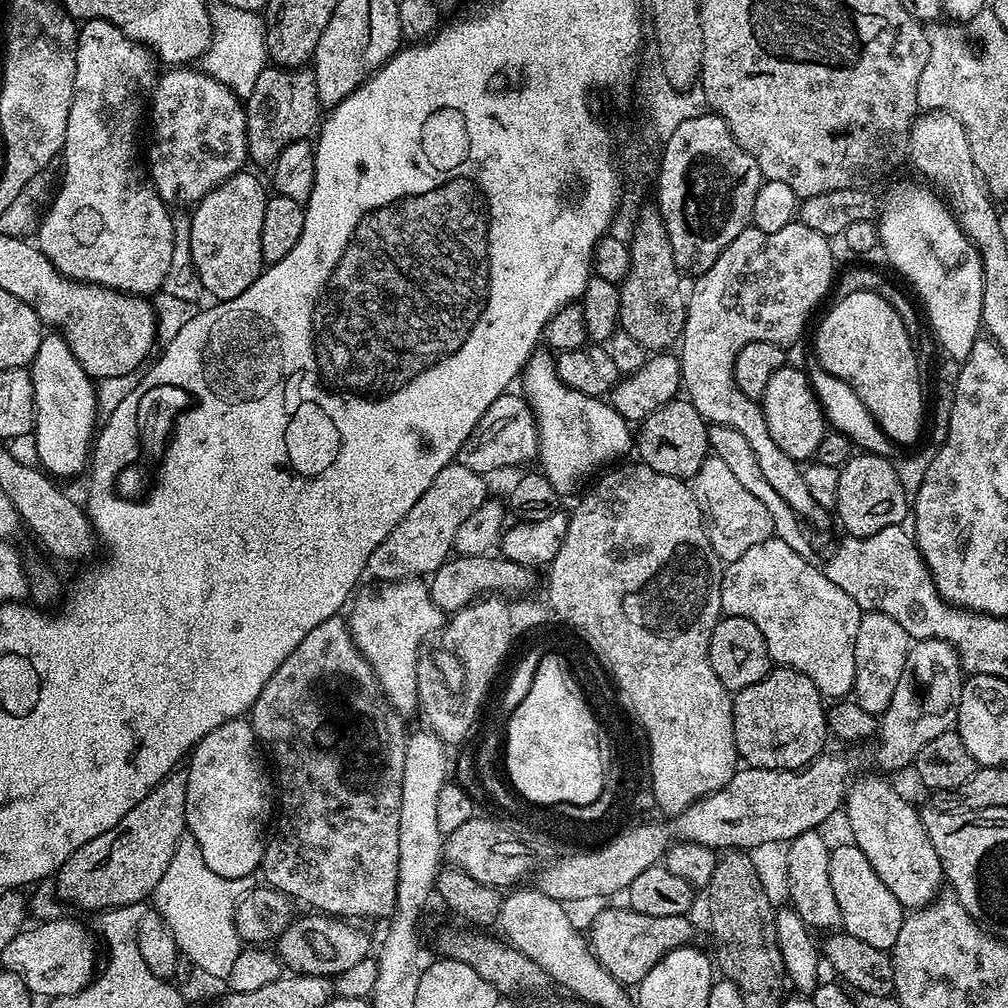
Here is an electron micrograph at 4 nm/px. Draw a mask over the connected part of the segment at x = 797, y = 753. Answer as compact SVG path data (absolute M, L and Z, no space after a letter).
M773 667L766 678L754 682L754 686L746 686L735 693L732 717L737 757L750 768L782 770L783 772L795 772L797 768L805 768L825 751L824 739L829 739L830 736L825 711L825 697L820 695L818 686L814 686L814 682L810 682L806 674L793 668Z

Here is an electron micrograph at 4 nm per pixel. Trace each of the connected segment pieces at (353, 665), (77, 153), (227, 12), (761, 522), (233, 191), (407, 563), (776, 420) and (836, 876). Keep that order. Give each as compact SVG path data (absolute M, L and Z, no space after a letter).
M337 614L326 618L326 622L318 622L298 646L274 670L270 682L262 686L262 694L253 702L250 709L250 723L256 732L260 744L269 752L272 760L280 771L278 782L278 815L274 820L276 833L267 837L264 845L262 873L263 883L267 887L283 892L293 901L301 900L309 904L309 909L320 914L337 918L356 918L352 916L384 916L391 917L396 908L396 887L398 886L398 814L402 802L402 766L406 762L406 746L408 736L404 732L405 719L397 712L395 706L384 697L378 678L370 666L370 662L360 652L360 648L352 640L352 631L348 629L348 621L343 615Z
M85 20L79 25L76 37L76 77L74 78L74 98L70 106L70 118L66 126L66 138L64 139L64 150L62 161L64 160L64 181L60 184L60 193L56 197L51 197L46 211L43 213L38 229L38 247L42 254L52 263L61 276L73 281L86 284L101 284L103 288L113 288L116 292L127 292L133 296L151 297L161 291L164 287L164 279L170 265L170 256L174 249L174 230L172 222L174 219L169 205L156 193L156 188L152 185L151 179L146 175L142 167L142 160L136 157L136 135L140 132L140 108L136 104L124 104L127 100L132 100L140 91L151 89L154 84L152 76L152 64L154 57L144 45L136 40L130 39L121 28L111 24L109 20Z
M226 2L213 3L210 8L212 18L212 41L198 61L200 71L210 78L222 82L234 95L246 98L258 82L258 74L269 63L268 47L264 41L264 22L257 13L238 10Z
M708 455L698 474L691 477L690 487L705 518L710 546L714 546L714 554L725 565L734 563L750 550L750 546L758 546L758 542L773 535L772 519L766 506L738 483L738 478L734 478L734 473L723 464L722 458Z
M248 170L222 182L195 205L190 219L190 253L203 291L217 301L233 300L260 277L266 265L262 258L262 218L266 214L266 184Z
M455 462L447 464L438 474L438 478L434 478L434 482L426 490L426 494L422 494L422 498L418 498L418 502L414 502L410 514L406 514L406 518L402 518L402 522L398 522L398 526L394 526L394 530L390 530L390 534L386 534L382 546L378 546L378 550L374 550L374 554L370 554L367 575L373 576L373 581L387 582L424 578L439 570L445 560L453 555L452 543L458 534L458 526L462 526L462 522L466 522L466 518L470 518L470 514L474 510L478 510L478 506L482 506L484 500L489 499L488 484L484 480L487 479L481 473L466 470L466 466Z
M785 366L779 368L770 382L767 383L762 407L766 418L766 426L770 426L770 438L774 438L774 442L778 442L778 447L782 449L782 454L790 454L790 458L794 458L798 462L811 461L817 455L819 444L824 440L826 433L826 421L824 412L820 408L819 400L812 391L808 373L803 367L791 368L791 366Z
M845 842L830 851L830 886L834 889L834 899L838 901L840 923L843 931L854 938L862 938L869 946L890 950L898 942L898 934L904 925L906 910L890 894L886 882L874 874L870 858L854 843Z

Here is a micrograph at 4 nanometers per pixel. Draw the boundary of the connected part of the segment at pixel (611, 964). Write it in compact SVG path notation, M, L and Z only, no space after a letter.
M604 908L592 920L590 947L596 954L596 961L620 983L621 986L638 986L650 970L670 950L691 945L692 924L688 916L658 917L638 914L634 909Z

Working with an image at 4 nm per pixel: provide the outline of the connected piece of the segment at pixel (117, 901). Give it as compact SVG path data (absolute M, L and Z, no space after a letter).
M173 768L171 774L146 794L106 834L90 838L86 846L78 846L54 874L54 891L65 905L77 904L80 908L125 908L131 904L144 904L155 893L170 858L181 836L185 835L187 771Z

